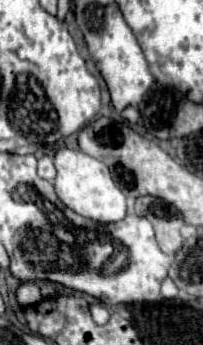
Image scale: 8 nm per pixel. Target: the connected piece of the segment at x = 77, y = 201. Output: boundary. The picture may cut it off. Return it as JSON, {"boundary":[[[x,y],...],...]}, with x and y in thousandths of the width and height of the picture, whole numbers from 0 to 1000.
{"boundary":[[[315,426],[276,443],[266,478],[286,496],[286,507],[266,519],[266,548],[276,548],[286,577],[335,606],[355,606],[384,623],[433,629],[473,646],[571,646],[621,629],[621,571],[571,542],[532,484],[502,467],[424,449],[394,432],[325,432]]]}

